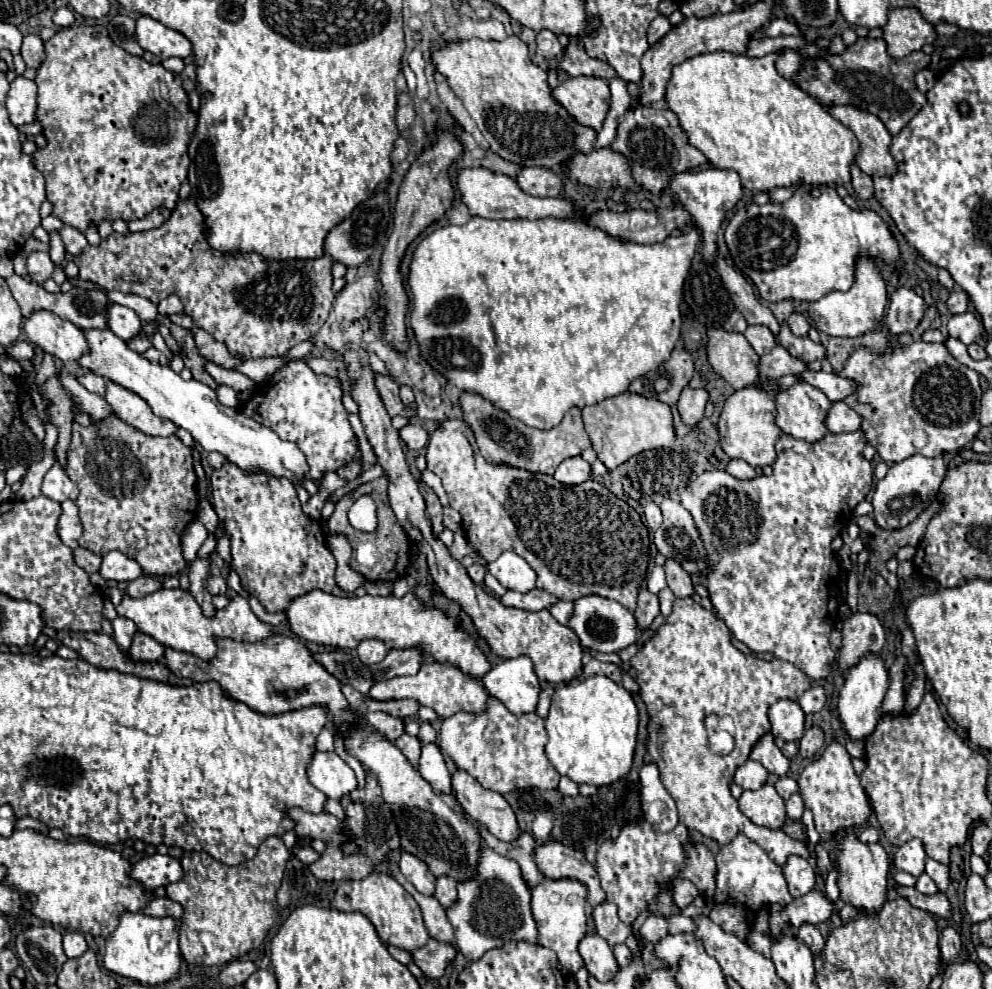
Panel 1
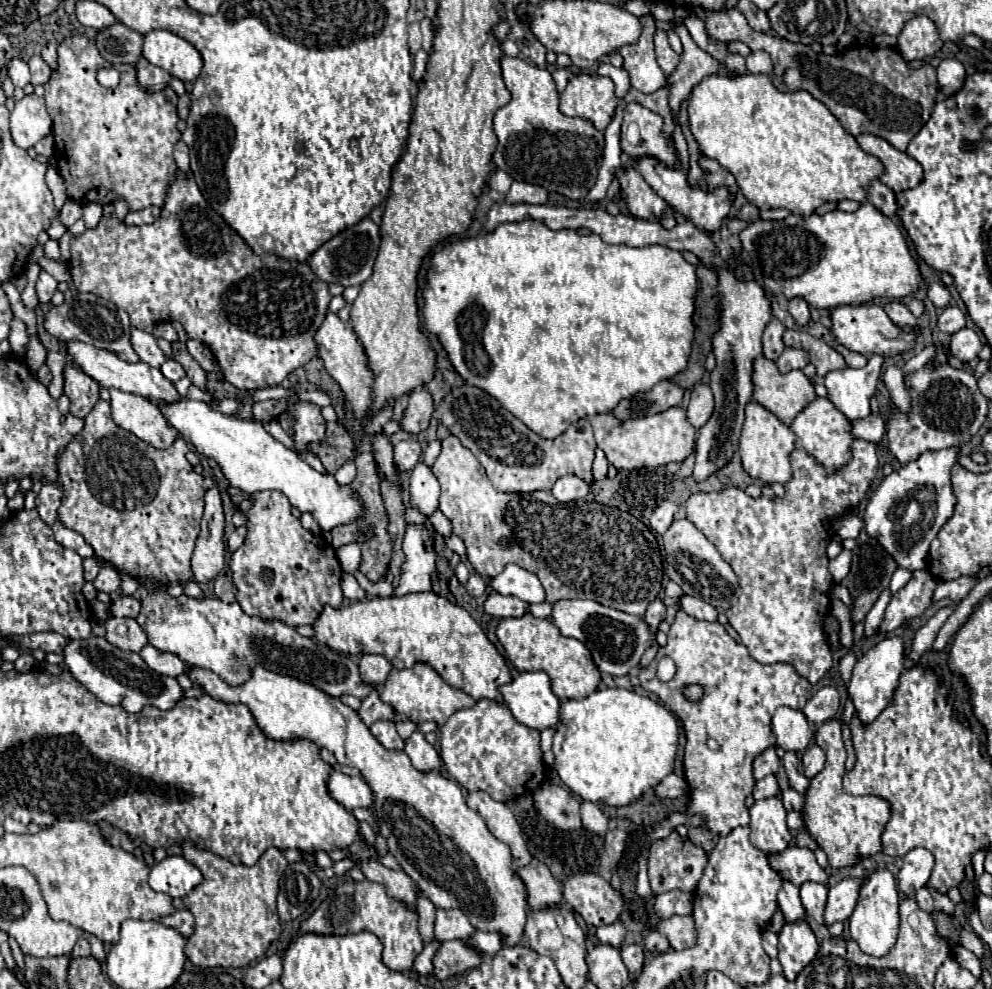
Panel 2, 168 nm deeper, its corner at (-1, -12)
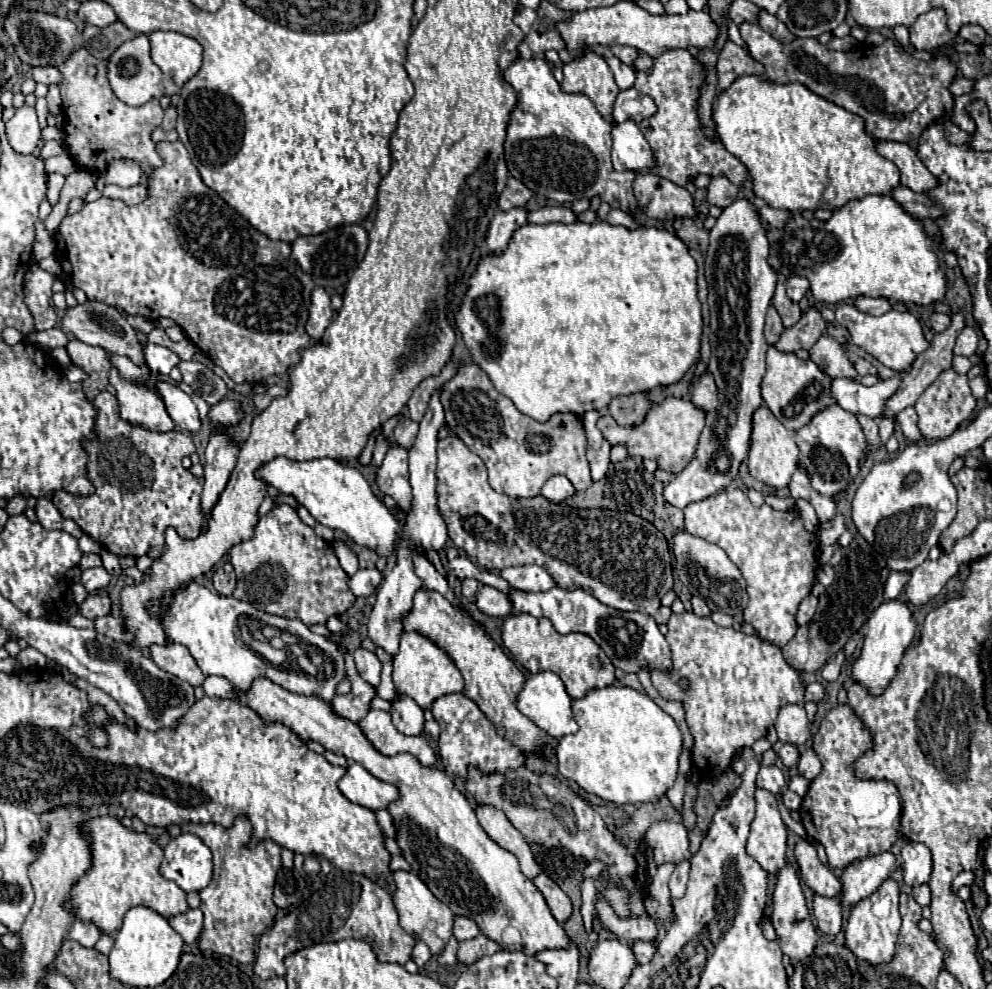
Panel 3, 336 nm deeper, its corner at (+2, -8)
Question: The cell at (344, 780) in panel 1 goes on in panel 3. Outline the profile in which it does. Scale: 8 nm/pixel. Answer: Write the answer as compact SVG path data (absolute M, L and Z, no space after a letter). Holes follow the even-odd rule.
M356 762L348 766L346 774L338 782L338 788L350 802L370 810L386 808L392 800L398 798L396 786L380 782L362 764Z

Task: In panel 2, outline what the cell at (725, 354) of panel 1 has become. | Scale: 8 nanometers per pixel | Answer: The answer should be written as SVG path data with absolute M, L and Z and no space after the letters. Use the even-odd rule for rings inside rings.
M765 356L757 358L757 362L753 364L753 384L755 384L755 394L753 394L755 402L765 406L787 426L809 404L809 396L811 396L811 402L817 398L813 382L803 374L803 370L791 370L787 374L781 374L777 364L773 360L767 360Z

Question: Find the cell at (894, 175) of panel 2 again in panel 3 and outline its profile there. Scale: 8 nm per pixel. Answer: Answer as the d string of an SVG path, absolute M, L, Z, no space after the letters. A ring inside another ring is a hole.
M876 142L876 150L880 156L894 162L900 170L900 184L914 190L914 192L926 192L936 186L936 178L928 172L928 168L920 162L916 152L902 142Z

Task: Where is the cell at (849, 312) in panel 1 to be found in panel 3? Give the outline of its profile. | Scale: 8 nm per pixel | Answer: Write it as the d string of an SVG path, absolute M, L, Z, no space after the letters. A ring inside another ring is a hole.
M838 304L836 322L840 326L848 328L850 340L856 346L860 346L868 354L872 354L876 360L880 360L884 366L888 366L888 368L892 368L896 372L898 370L910 370L916 356L928 348L928 342L926 342L926 338L922 334L922 326L916 320L916 316L912 316L910 312L892 310L892 312L882 314L882 316L870 316L870 314L860 312L852 304Z

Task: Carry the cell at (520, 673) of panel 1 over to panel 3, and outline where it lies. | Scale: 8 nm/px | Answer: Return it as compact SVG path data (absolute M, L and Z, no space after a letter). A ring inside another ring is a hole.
M550 670L526 676L524 688L518 692L518 698L516 698L518 710L524 716L528 716L538 728L542 728L544 732L548 732L554 738L562 738L562 736L572 734L572 732L578 730L578 724L572 718L570 704L572 704L572 698L566 694L562 680L554 672L550 672Z

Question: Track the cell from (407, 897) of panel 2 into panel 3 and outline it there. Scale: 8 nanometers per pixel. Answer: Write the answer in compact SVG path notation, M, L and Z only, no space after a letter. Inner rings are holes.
M396 870L396 872L392 872L392 880L394 880L394 890L390 890L390 896L398 910L400 926L416 940L426 942L430 946L432 954L438 954L444 948L446 940L452 936L454 912L446 904L442 904L416 874L406 872L406 870Z

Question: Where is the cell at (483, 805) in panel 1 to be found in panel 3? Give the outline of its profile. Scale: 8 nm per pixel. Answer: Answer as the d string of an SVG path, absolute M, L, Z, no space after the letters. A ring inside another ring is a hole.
M480 804L476 806L476 816L478 816L478 822L480 826L486 830L486 834L498 844L502 846L504 850L512 852L518 862L520 862L520 868L522 872L528 876L528 878L534 878L538 872L540 872L540 866L536 864L532 852L530 852L530 846L528 842L524 840L524 836L510 824L510 820L506 818L506 814L494 806L486 806L486 804Z

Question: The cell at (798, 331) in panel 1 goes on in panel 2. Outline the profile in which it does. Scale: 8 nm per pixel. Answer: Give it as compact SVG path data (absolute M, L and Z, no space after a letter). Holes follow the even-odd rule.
M791 298L789 300L789 312L791 312L791 316L795 318L797 324L805 326L809 322L809 306L803 298Z

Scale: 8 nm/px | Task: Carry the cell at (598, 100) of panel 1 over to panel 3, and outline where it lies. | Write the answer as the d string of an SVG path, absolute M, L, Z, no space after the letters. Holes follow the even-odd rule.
M586 52L582 58L576 58L576 60L572 60L570 64L564 64L562 90L568 92L568 94L586 94L602 116L610 116L610 114L612 114L614 100L616 100L616 96L618 96L618 92L620 92L618 86L616 86L616 82L614 82L612 70L610 70L608 64L606 64L606 60L600 58L600 56L594 54L594 52Z

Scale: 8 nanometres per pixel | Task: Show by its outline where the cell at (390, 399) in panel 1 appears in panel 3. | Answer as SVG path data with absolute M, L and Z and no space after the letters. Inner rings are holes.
M448 362L438 376L426 378L426 380L422 380L422 382L416 386L414 394L410 396L410 400L408 400L408 404L406 404L408 416L410 416L414 422L420 422L420 420L422 420L422 416L424 416L424 412L426 412L426 408L428 408L428 400L430 400L430 396L434 394L434 390L440 390L440 388L456 374L456 370L458 370L458 364Z

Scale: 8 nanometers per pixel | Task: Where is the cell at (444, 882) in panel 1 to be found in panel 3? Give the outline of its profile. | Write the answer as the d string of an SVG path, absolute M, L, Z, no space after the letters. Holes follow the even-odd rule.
M456 916L452 934L454 934L456 940L470 940L470 938L476 938L480 934L480 930L472 920L468 920L464 916Z

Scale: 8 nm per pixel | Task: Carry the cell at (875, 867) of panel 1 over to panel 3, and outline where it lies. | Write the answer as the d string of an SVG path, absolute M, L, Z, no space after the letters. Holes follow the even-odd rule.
M888 878L880 884L880 888L872 896L852 906L852 912L844 926L844 936L846 936L846 946L856 954L856 958L866 960L870 964L880 964L880 962L888 962L894 956L896 940L900 934L898 896L900 896L898 884L892 878Z

